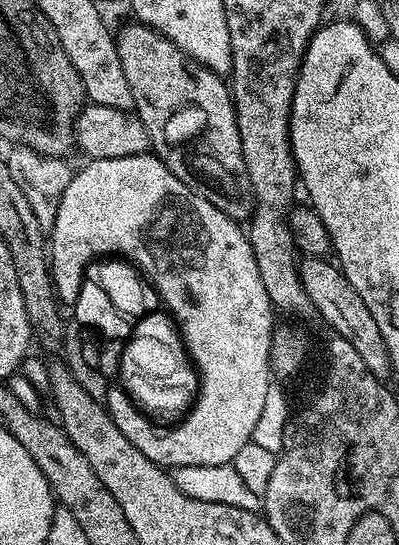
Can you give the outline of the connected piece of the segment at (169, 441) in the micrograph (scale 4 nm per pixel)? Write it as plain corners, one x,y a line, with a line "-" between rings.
151,152
115,157
114,159
89,160
87,164
88,166
85,169
77,168
73,172
70,183
64,188
58,213
50,230
50,272
52,286
56,288
57,301
64,307
75,306
80,283
84,276
84,268
90,262
103,258
105,255
119,255
121,258
131,261
155,287
163,308
175,321
176,328
180,330
180,338
184,341
184,348
188,350
188,356
191,357
193,365
196,366
196,372
200,378
200,392
197,393
191,409
188,410
183,420
171,427
165,427
163,424
153,423
149,420
137,408
132,398
120,387
109,388
102,397
110,419
114,419
114,427
118,427
118,431
122,431
122,435
126,435
126,439
130,439
130,443
134,443
134,447
138,447
138,451
142,451
142,455
146,455
146,459
150,459
155,465
171,467
172,469
177,469
183,465
231,465
234,455
238,455
238,451
242,451
242,447
246,447
246,443
252,439
254,426
258,423
258,415
262,413
262,406
266,403
266,391
270,384
270,356
274,332
274,324
272,325
274,306
270,295
266,295
266,287
262,287
262,275
258,275
258,263
254,263
254,251
248,242
247,232
237,222
231,221
222,211
218,211
218,207
214,207
210,203
206,203
206,199
194,195
163,165
160,158

